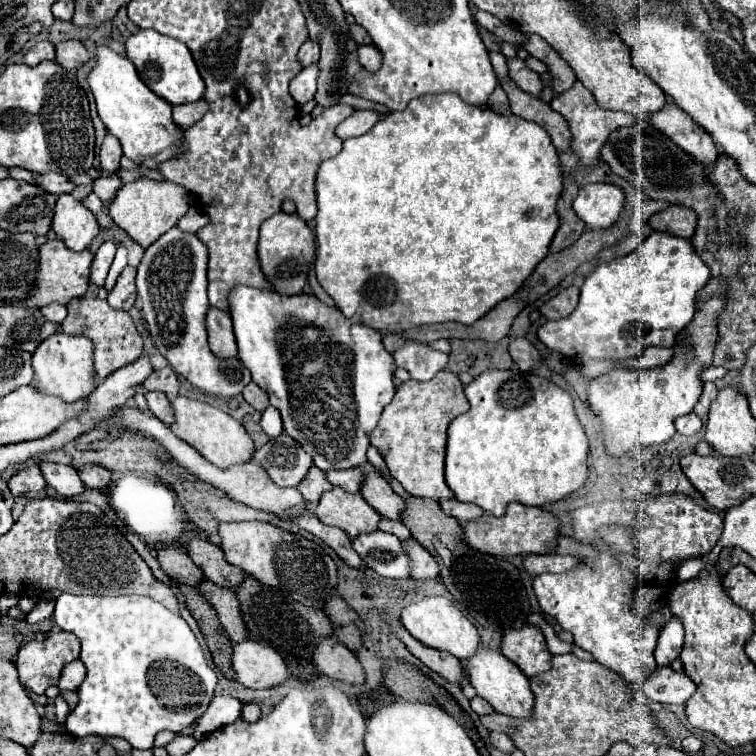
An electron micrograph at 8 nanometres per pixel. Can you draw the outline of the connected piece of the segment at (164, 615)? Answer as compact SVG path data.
M61 594L57 598L57 604L55 604L53 620L63 630L79 634L79 640L81 640L81 662L87 668L87 676L85 676L83 684L77 690L79 704L75 706L75 710L71 712L71 716L65 722L67 732L71 732L73 736L87 736L87 734L95 734L95 736L101 736L101 738L113 738L113 736L117 736L117 738L127 740L133 748L153 748L153 738L155 738L157 732L161 732L161 730L181 732L187 726L191 726L195 722L195 718L199 718L207 710L207 706L209 706L209 702L213 698L217 676L209 668L209 664L207 664L207 660L203 656L203 650L201 650L195 634L187 626L187 622L179 614L175 614L175 612L167 610L165 606L161 606L159 602L155 602L155 600L147 598L147 596L73 596L73 594Z

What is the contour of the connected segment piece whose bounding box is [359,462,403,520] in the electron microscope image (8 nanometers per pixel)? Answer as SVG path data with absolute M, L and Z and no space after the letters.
M363 462L359 466L363 474L363 484L361 484L361 496L377 508L379 514L383 514L389 520L401 520L401 496L397 496L387 480L377 472L377 468L371 462Z

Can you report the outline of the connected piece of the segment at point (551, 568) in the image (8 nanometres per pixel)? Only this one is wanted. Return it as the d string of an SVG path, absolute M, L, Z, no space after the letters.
M529 554L523 556L523 568L527 574L537 576L541 572L565 572L577 564L573 556L559 556L559 554Z

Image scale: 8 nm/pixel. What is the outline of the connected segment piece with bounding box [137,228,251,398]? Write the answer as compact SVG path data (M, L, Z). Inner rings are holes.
M171 228L153 242L137 268L137 292L149 334L157 350L169 360L173 370L195 388L217 398L233 398L251 382L249 370L239 358L219 358L207 346L205 310L207 300L207 246L195 236Z

